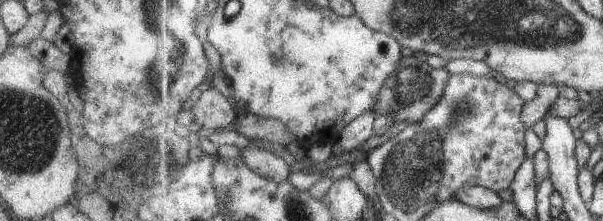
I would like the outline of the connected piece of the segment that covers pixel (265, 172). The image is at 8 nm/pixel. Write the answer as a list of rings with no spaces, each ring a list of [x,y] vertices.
[[[254,143],[241,150],[241,158],[252,172],[266,177],[267,180],[276,184],[288,182],[290,171],[287,162],[267,150],[256,148]]]

